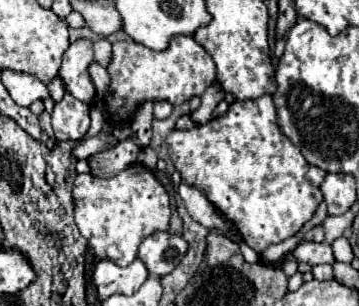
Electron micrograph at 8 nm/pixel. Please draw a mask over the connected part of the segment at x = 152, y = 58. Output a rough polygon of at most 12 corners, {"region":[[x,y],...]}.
{"region":[[189,35],[165,51],[115,41],[107,121],[129,125],[145,101],[179,105],[215,83]]}

